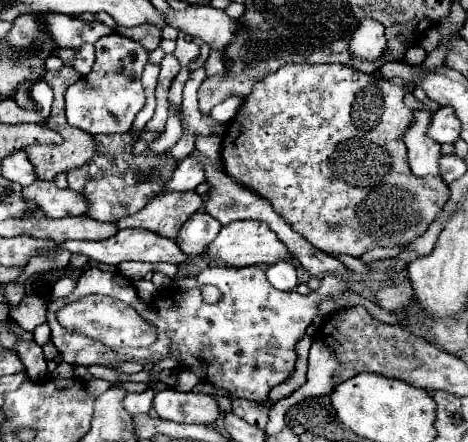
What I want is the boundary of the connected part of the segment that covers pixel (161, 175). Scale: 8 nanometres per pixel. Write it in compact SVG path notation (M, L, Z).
M140 130L138 134L134 132L126 132L124 136L92 136L94 138L94 156L80 168L74 168L72 172L68 172L68 188L80 192L86 196L88 200L88 212L86 216L100 220L100 222L116 222L120 218L126 218L128 214L138 212L140 208L144 208L154 196L158 196L164 188L164 180L168 180L168 176L172 176L172 172L176 170L176 160L170 158L168 154L156 154L150 148L146 148L140 156L134 156L134 142L140 140L144 130Z

